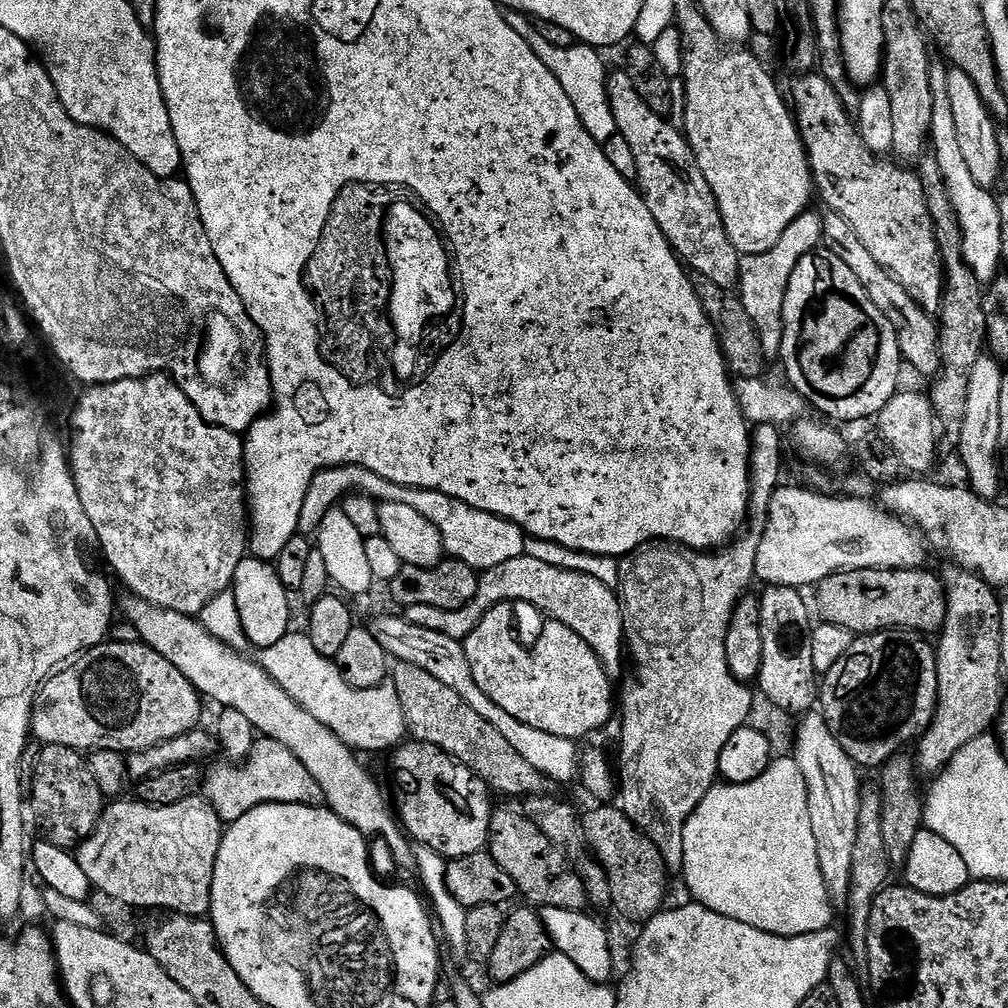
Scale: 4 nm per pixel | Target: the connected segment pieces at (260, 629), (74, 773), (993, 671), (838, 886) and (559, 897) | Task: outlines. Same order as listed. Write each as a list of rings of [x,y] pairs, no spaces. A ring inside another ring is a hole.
[[[251,554],[245,556],[242,562],[238,562],[230,591],[236,599],[238,618],[249,645],[253,644],[256,650],[263,650],[282,642],[282,638],[289,635],[291,628],[288,627],[292,624],[292,604],[288,601],[290,592],[282,586],[275,563],[257,560]]]
[[[45,744],[41,753],[38,754],[37,764],[33,766],[30,779],[30,812],[36,815],[40,828],[44,831],[43,839],[49,844],[75,849],[96,828],[102,811],[102,795],[99,790],[97,779],[90,770],[87,759],[74,748],[58,746],[57,744]]]
[[[949,566],[942,572],[944,581],[944,597],[946,598],[946,616],[944,627],[938,633],[938,643],[935,645],[936,661],[938,662],[938,692],[948,692],[948,720],[940,720],[937,712],[932,724],[915,745],[915,766],[921,777],[935,777],[947,766],[958,750],[966,746],[966,742],[974,742],[974,738],[985,735],[997,721],[1001,711],[1001,692],[1004,688],[1003,672],[1006,665],[1002,662],[1002,614],[1001,597],[998,598],[997,589],[987,584],[979,574],[967,572],[959,566]]]
[[[809,710],[803,713],[799,720],[794,759],[806,782],[810,830],[814,830],[814,843],[818,845],[818,866],[822,870],[822,882],[826,882],[828,897],[833,905],[844,906],[847,905],[850,894],[854,842],[858,840],[861,773],[858,771],[858,765],[846,754],[846,750],[842,750],[838,738],[824,720],[823,712]]]
[[[497,807],[492,813],[486,850],[514,878],[517,893],[525,896],[532,906],[562,907],[564,910],[583,912],[589,907],[588,895],[578,878],[573,861],[569,860],[561,848],[556,848],[546,834],[534,822],[526,819],[523,811]]]

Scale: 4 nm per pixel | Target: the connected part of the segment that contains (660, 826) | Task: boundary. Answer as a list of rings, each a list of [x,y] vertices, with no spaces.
[[[759,527],[741,531],[739,535],[735,537],[727,546],[721,547],[719,550],[697,550],[695,548],[685,548],[683,544],[677,544],[675,542],[653,542],[650,544],[644,544],[640,548],[637,548],[634,552],[629,552],[627,556],[623,557],[619,561],[620,565],[620,586],[618,589],[618,595],[620,597],[620,609],[624,615],[624,642],[626,645],[627,655],[636,663],[636,681],[633,684],[628,684],[624,688],[624,721],[620,724],[620,768],[618,764],[618,807],[624,811],[626,818],[630,818],[630,822],[634,822],[634,826],[640,832],[646,834],[646,838],[650,838],[650,842],[654,842],[654,846],[658,846],[658,850],[662,854],[664,859],[664,865],[668,867],[669,873],[676,874],[684,867],[684,851],[682,850],[682,830],[686,826],[686,822],[690,818],[690,814],[694,814],[694,810],[698,810],[698,806],[702,802],[702,798],[706,798],[706,794],[717,783],[720,776],[720,755],[722,754],[722,746],[726,746],[726,742],[730,742],[730,738],[740,728],[745,727],[749,723],[748,715],[752,712],[752,692],[747,683],[738,678],[734,678],[734,674],[730,674],[730,666],[726,666],[726,630],[730,626],[730,618],[732,617],[732,611],[737,602],[744,597],[749,591],[748,588],[751,584],[754,584],[754,577],[756,575],[756,551],[760,545],[760,533]]]

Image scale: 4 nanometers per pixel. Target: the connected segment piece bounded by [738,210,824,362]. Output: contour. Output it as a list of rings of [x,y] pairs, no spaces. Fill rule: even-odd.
[[[809,210],[798,218],[794,218],[790,226],[786,226],[782,238],[778,238],[778,242],[774,242],[774,246],[770,246],[766,254],[754,254],[740,258],[738,295],[742,306],[746,306],[746,315],[754,324],[765,361],[775,361],[782,350],[784,303],[786,302],[786,290],[790,286],[790,274],[794,274],[794,266],[798,266],[798,262],[802,262],[806,254],[815,252],[821,247],[823,239],[824,222],[821,213]]]

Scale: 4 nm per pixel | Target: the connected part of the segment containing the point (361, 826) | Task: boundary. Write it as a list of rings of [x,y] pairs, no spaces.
[[[131,594],[125,595],[125,597],[124,616],[132,623],[133,630],[140,635],[137,637],[143,643],[149,644],[155,652],[162,654],[162,658],[166,658],[166,662],[178,666],[178,670],[182,670],[182,674],[186,674],[186,678],[196,687],[201,697],[208,699],[209,696],[214,703],[220,704],[218,706],[221,709],[233,708],[238,710],[239,714],[250,720],[255,731],[261,737],[286,746],[290,750],[290,754],[294,754],[294,758],[298,758],[298,762],[302,762],[302,766],[306,766],[306,770],[310,770],[310,774],[314,776],[314,782],[318,782],[318,786],[322,790],[324,804],[331,808],[334,814],[338,814],[338,818],[350,822],[350,826],[354,826],[368,838],[372,838],[375,832],[381,832],[384,835],[385,842],[388,843],[389,850],[392,851],[393,858],[398,863],[408,865],[413,863],[414,852],[410,847],[409,837],[402,831],[389,801],[388,804],[384,801],[384,794],[380,790],[379,784],[360,765],[361,757],[347,744],[344,744],[342,738],[338,738],[338,734],[334,734],[329,728],[322,726],[322,722],[318,722],[312,714],[299,708],[294,700],[270,678],[268,672],[261,668],[255,659],[247,660],[243,656],[245,654],[243,651],[234,649],[220,640],[215,640],[204,629],[203,624],[200,623],[197,617],[159,608]]]

